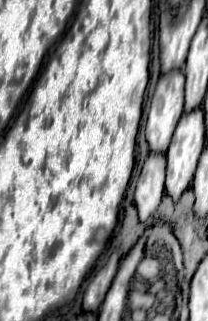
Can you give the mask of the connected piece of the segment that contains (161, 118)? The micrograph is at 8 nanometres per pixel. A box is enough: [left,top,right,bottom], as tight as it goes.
[147,71,185,155]

